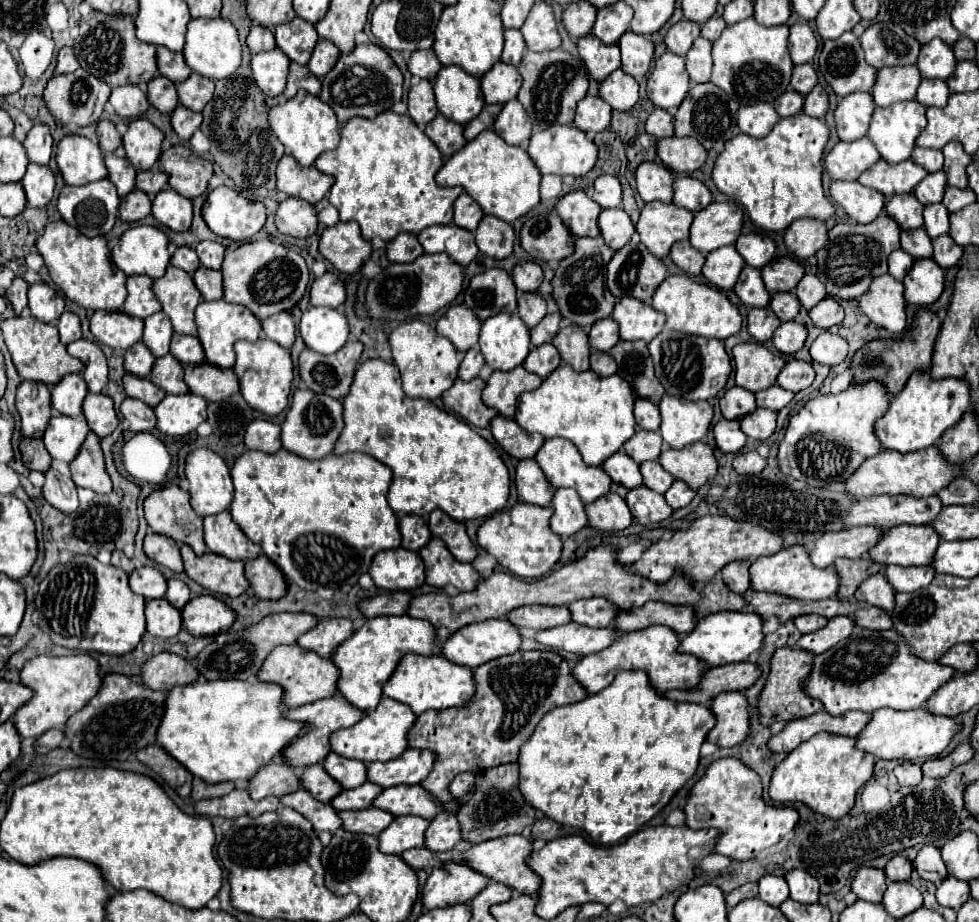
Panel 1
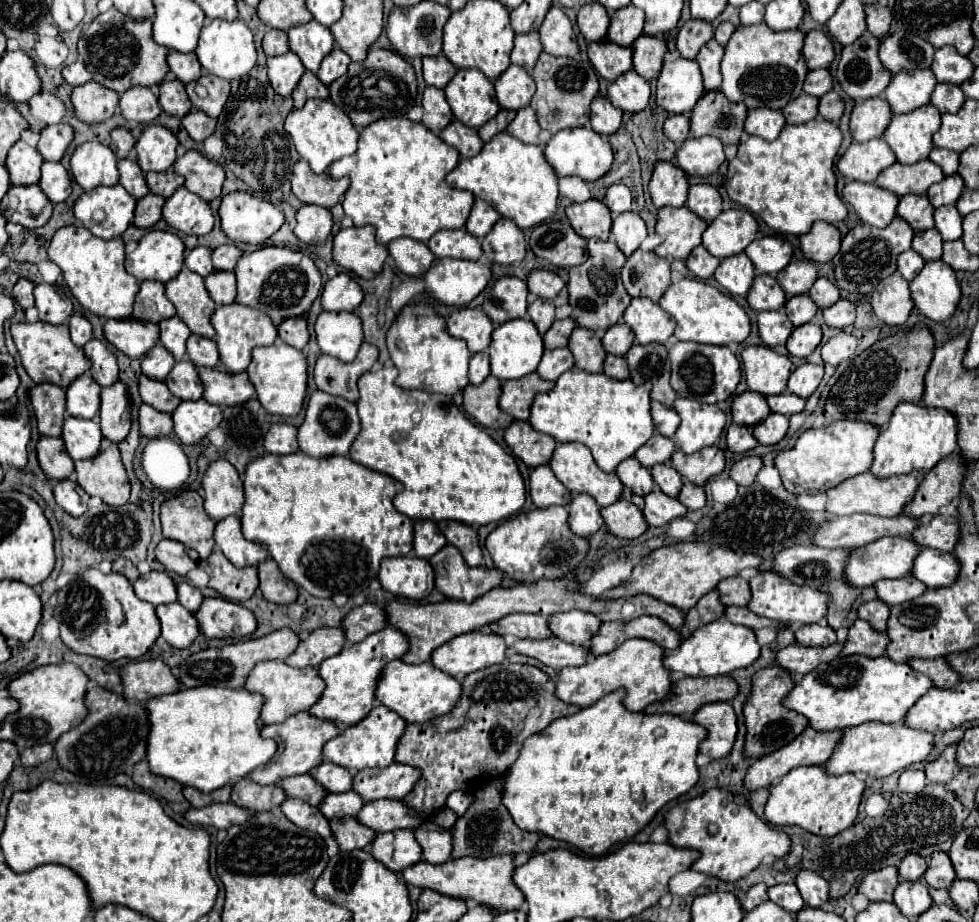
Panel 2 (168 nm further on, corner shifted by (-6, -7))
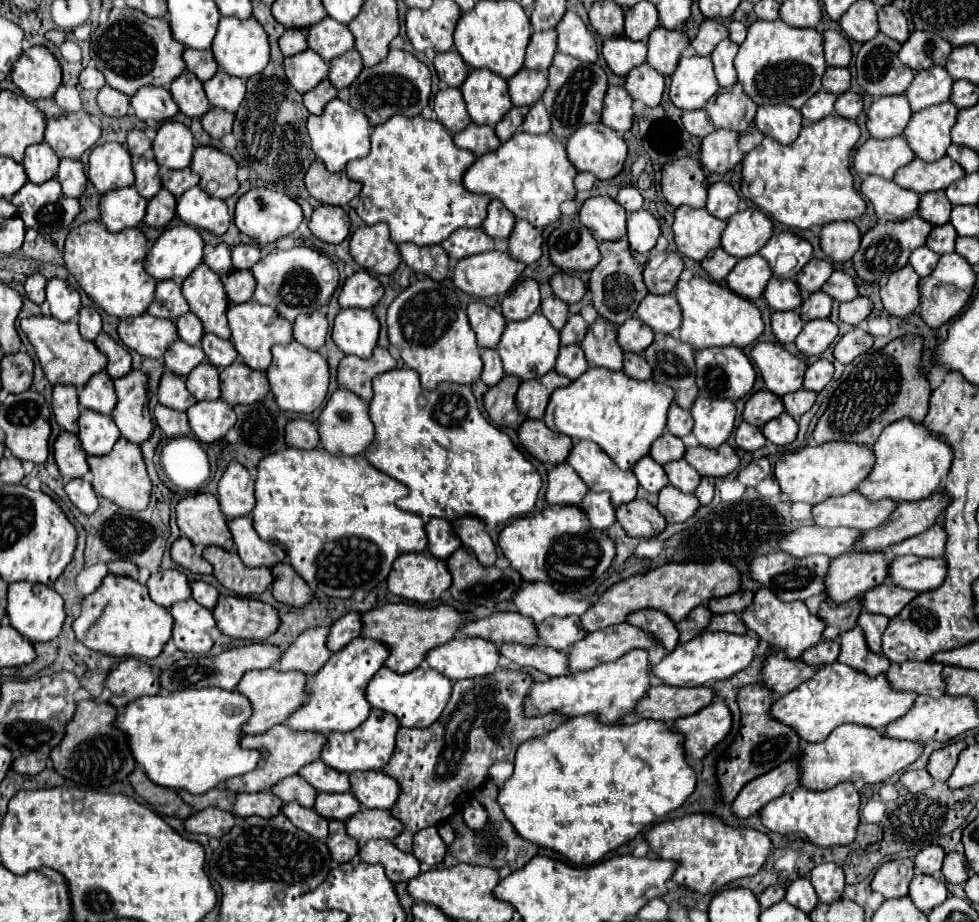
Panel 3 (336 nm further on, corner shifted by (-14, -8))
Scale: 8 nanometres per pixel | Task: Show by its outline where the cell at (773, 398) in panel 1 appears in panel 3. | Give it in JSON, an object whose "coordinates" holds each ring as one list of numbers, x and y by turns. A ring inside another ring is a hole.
{"coordinates":[[799,389,799,391,795,391,795,393,787,393,787,395,783,395,785,411,787,411,791,417,799,419,803,413,807,413,807,411,813,407,815,397,817,397,817,393,815,393,815,391,807,391,807,389]]}

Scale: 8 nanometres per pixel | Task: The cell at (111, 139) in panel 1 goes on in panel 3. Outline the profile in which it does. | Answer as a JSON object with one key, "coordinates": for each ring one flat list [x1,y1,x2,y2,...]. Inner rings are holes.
{"coordinates":[[133,129,133,131,127,135,127,149,129,149,133,161,137,161,139,157,143,157,143,155,151,149,151,141,147,139,147,135,145,135,143,131]]}

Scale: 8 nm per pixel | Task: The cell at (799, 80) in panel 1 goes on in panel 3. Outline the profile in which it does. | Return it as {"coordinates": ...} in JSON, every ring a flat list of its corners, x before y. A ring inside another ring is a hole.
{"coordinates":[[827,67,823,75,823,89,841,95,851,87,851,73,845,67]]}

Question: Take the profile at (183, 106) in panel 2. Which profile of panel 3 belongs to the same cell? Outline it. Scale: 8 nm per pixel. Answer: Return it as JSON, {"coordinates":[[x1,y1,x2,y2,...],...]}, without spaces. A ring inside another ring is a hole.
{"coordinates":[[183,71,171,83,171,95,173,95,175,103,179,105,179,111,185,113,187,117,201,117,211,107,207,95,203,91,203,83,191,71]]}

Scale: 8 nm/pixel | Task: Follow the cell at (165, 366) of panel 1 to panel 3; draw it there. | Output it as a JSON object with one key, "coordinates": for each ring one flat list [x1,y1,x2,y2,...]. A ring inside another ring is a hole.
{"coordinates":[[203,361,199,367,195,367,195,371,191,371,191,375,187,375,187,389,197,401,219,399,219,369,209,361]]}

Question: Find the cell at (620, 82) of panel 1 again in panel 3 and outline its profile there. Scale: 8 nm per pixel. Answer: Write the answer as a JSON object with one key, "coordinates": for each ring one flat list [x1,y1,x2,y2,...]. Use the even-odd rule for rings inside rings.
{"coordinates":[[641,63,627,75,625,89,633,99,643,101,647,107,655,107,661,103,665,91,665,77,659,75,649,63]]}

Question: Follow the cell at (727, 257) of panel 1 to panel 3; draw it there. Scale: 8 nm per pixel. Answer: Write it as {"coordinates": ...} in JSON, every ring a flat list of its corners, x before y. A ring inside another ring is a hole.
{"coordinates":[[757,253,751,257,743,257,735,265,731,275,727,277,727,285,737,295,751,299,751,301,757,301,763,295,767,281,771,277,773,277,773,271,771,271,769,263]]}

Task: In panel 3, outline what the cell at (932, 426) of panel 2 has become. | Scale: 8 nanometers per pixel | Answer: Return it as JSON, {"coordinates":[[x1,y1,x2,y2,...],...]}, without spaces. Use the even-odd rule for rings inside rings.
{"coordinates":[[901,419,899,423,885,427,873,445,873,453,875,465,871,473,861,481,857,491,869,501,891,499,893,503,921,501,931,497,931,493,935,493,947,477,953,459,951,449,943,439,933,437,921,423,915,425,909,419]]}

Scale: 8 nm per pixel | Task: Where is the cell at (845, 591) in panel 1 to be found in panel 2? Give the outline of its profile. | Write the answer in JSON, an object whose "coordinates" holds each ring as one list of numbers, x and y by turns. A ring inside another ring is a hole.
{"coordinates":[[835,580,823,584,819,590,829,592,829,610,827,610,827,622,833,630,837,628,849,628,857,620,857,608,863,602,875,600,877,592,875,586,855,588,847,580]]}

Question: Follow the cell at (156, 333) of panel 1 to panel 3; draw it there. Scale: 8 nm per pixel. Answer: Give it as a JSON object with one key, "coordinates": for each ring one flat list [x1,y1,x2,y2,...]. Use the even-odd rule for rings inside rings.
{"coordinates":[[195,313,181,315,175,323,177,323,179,337,181,337,185,343,195,343,195,345,201,343,201,337,203,337,203,323,201,323,201,319,199,319]]}

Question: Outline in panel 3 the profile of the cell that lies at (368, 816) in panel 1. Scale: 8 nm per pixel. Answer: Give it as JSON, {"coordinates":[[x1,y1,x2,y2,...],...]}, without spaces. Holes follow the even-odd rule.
{"coordinates":[[329,821,327,847,329,847,331,859,337,863,347,863,355,859,355,855,359,853,359,843,355,843,355,839,347,835,343,821]]}

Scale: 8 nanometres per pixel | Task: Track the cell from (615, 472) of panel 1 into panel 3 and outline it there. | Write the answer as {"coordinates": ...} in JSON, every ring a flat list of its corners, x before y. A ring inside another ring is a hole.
{"coordinates":[[649,455,639,459,639,463,633,467,633,473,639,479,639,485,651,493,659,493,669,483,663,467]]}

